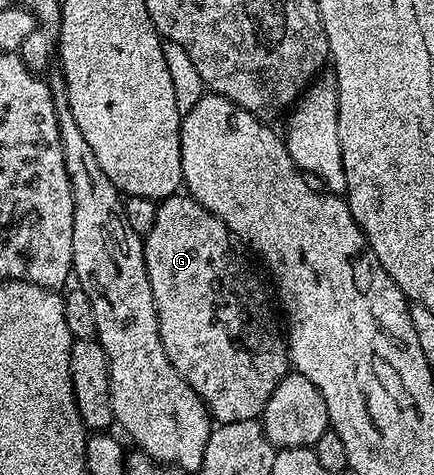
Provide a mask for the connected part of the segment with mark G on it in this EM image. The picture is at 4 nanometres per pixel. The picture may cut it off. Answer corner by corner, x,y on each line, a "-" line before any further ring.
187,195
166,197
157,204
156,210
158,219
154,219
154,231
143,238
143,243
162,347
166,347
166,355
170,363
174,363
178,375
182,375
204,400
213,422
225,425
255,421
290,371
288,342
281,322
280,325
276,322
277,310
274,305
272,310
259,275
240,258
237,242
222,219

